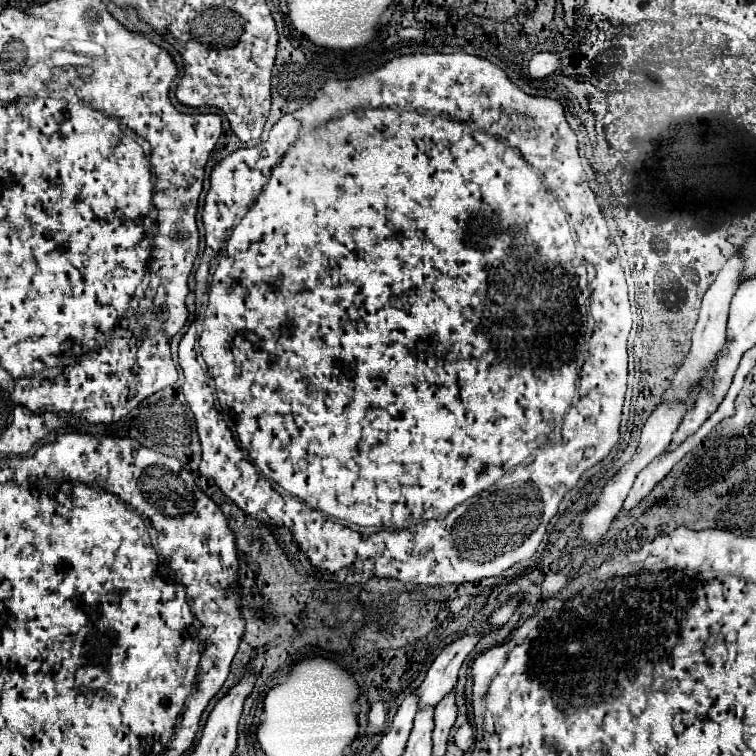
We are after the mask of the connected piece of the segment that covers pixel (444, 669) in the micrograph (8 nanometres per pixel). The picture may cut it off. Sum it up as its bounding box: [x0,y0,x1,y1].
[419,634,481,708]

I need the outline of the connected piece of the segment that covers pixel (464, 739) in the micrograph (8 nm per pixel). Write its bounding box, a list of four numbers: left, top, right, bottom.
[455,722,473,750]

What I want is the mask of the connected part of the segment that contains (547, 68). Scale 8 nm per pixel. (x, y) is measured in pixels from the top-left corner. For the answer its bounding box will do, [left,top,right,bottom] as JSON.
[529,52,559,78]

